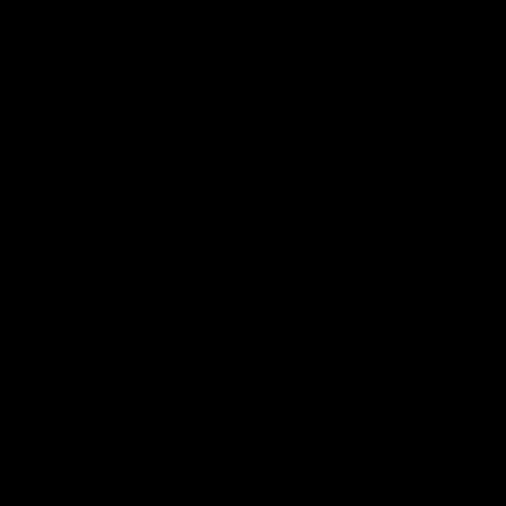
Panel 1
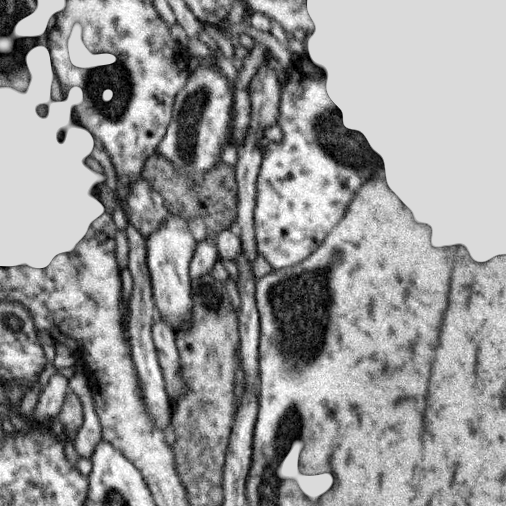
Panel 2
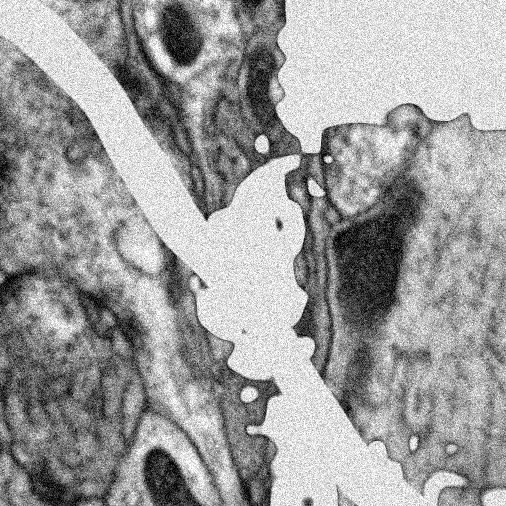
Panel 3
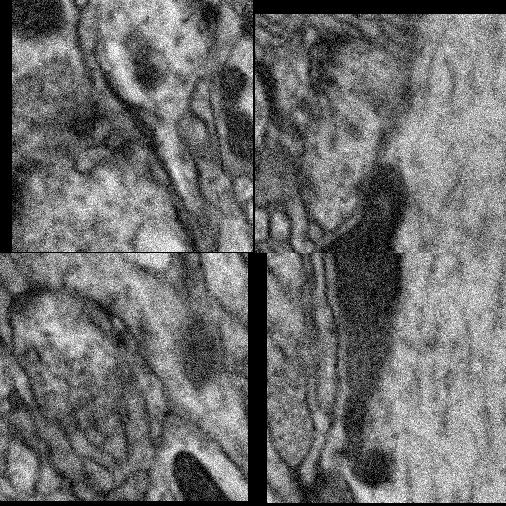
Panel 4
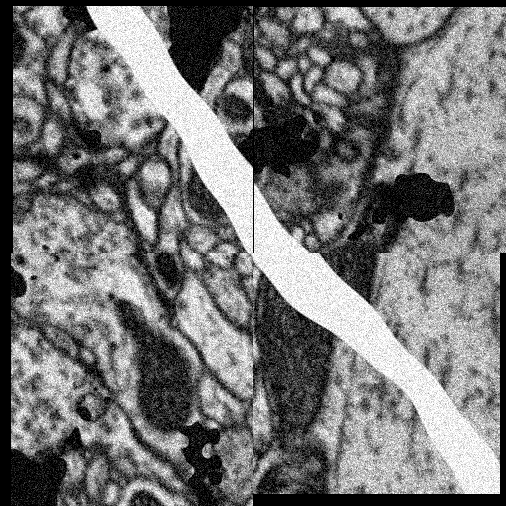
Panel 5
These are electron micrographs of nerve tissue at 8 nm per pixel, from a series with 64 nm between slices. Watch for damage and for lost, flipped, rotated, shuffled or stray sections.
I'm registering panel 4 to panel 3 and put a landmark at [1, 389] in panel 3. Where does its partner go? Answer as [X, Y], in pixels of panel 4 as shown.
[27, 406]

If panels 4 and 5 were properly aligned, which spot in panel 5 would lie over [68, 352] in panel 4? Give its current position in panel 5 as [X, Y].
[36, 382]

